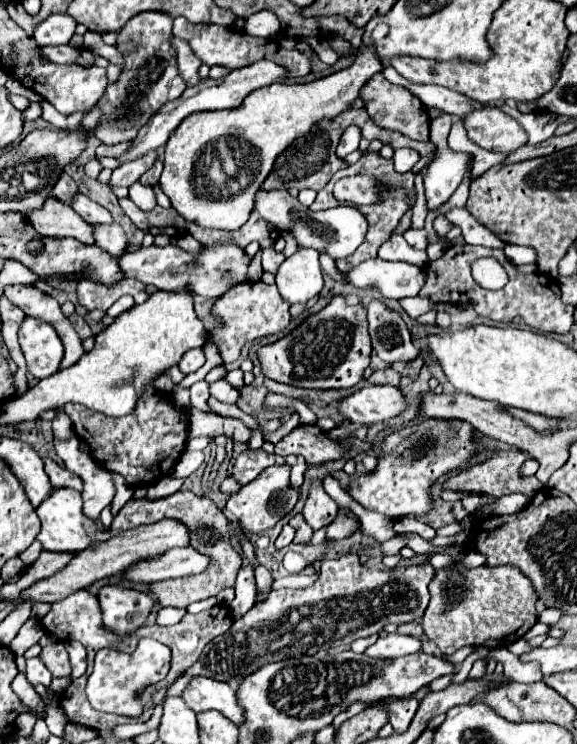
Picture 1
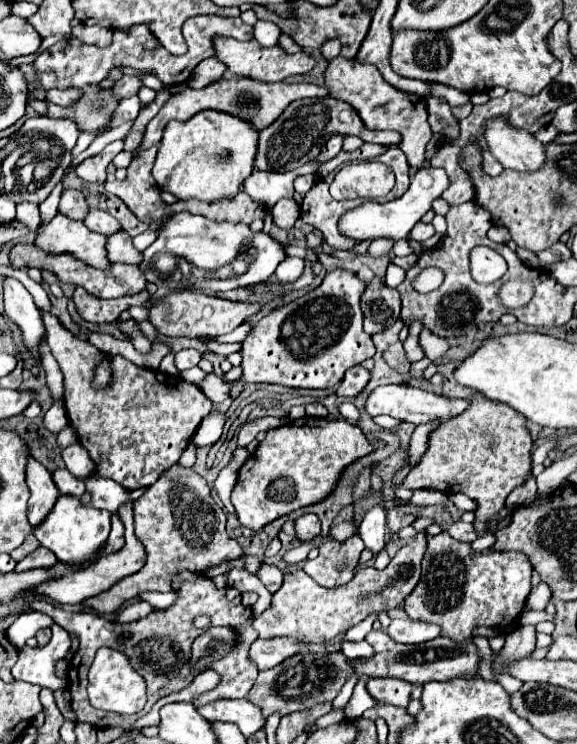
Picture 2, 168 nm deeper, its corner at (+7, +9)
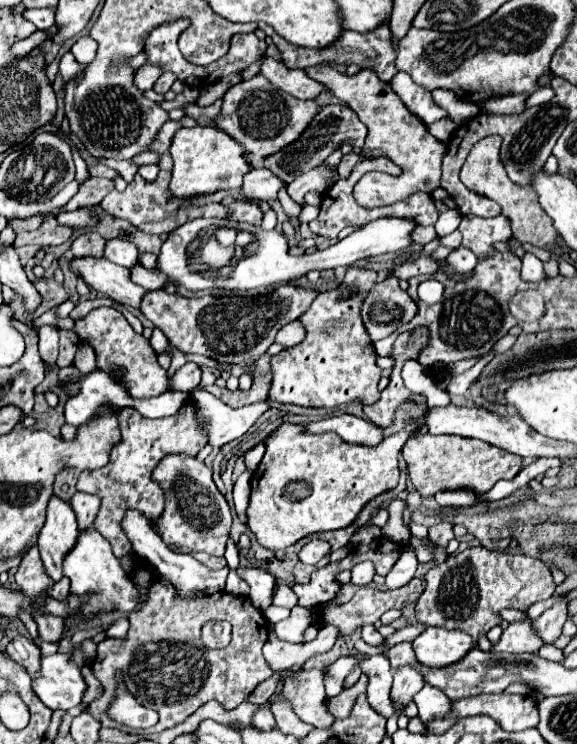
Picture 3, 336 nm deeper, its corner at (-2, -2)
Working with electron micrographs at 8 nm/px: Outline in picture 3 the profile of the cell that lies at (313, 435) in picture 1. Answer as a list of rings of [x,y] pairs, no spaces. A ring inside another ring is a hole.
[[[416,420],[388,436],[382,446],[368,448],[348,444],[334,432],[308,434],[300,424],[280,424],[266,438],[266,454],[252,474],[252,494],[246,514],[248,528],[258,544],[278,550],[314,532],[352,526],[370,500],[398,486],[398,452],[422,426],[422,420]]]

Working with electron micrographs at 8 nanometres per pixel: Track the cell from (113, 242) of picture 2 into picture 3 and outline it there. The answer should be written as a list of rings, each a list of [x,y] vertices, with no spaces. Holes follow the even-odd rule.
[[[134,266],[132,268],[132,280],[148,290],[160,290],[168,286],[168,276],[160,270],[148,270],[144,266]]]

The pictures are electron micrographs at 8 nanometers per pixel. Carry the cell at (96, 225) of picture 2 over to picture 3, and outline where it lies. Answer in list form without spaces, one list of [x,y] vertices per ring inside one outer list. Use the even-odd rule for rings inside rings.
[[[110,240],[106,242],[106,254],[108,260],[112,260],[118,266],[126,266],[126,268],[134,268],[140,262],[140,254],[138,248],[130,242],[130,240]]]

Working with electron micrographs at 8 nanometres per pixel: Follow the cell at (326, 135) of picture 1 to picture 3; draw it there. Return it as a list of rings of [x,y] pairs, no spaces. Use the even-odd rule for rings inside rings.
[[[324,106],[322,112],[312,120],[312,124],[300,136],[300,140],[296,140],[288,148],[280,150],[276,156],[268,156],[264,162],[264,168],[272,170],[276,176],[280,176],[280,180],[290,184],[298,176],[298,172],[308,172],[308,170],[320,166],[342,144],[362,148],[364,138],[366,138],[366,126],[360,122],[360,118],[356,116],[356,112],[352,108],[348,108],[348,106]]]

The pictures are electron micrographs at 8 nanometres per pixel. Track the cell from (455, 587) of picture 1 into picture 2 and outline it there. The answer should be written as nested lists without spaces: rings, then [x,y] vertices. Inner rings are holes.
[[[445,531],[427,535],[423,573],[415,591],[405,599],[405,613],[423,623],[441,627],[441,637],[465,641],[475,627],[495,627],[499,631],[517,623],[531,591],[531,563],[517,551],[471,553],[469,543],[449,537]]]

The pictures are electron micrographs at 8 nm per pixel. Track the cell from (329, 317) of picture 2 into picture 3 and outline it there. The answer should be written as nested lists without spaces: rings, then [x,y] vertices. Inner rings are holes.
[[[356,264],[348,266],[340,288],[326,290],[312,302],[308,312],[300,318],[306,328],[306,340],[272,356],[274,378],[268,394],[270,400],[312,408],[336,408],[354,400],[374,404],[380,398],[380,368],[376,366],[376,350],[368,340],[360,318],[360,306],[364,296],[376,284],[376,278],[378,274],[370,268],[360,268]],[[344,288],[350,288],[354,294],[340,300],[338,296]]]

